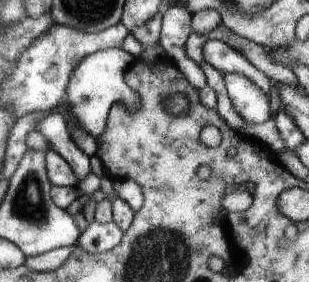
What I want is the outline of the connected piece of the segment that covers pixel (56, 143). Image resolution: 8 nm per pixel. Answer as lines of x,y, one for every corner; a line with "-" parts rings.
55,112
42,117
37,130
45,135
51,150
57,151
57,154
69,162
78,183
89,176
92,172
90,156
86,155
71,138
68,133
69,124
61,113

